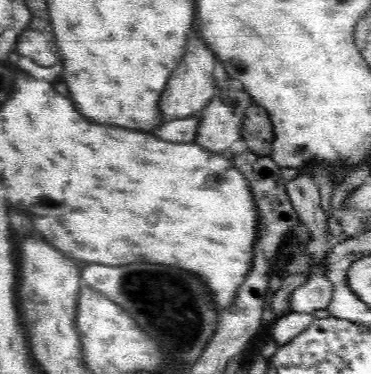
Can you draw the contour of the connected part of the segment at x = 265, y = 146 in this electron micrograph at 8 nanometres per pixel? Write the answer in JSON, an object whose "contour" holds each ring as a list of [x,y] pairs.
{"contour":[[[253,103],[245,111],[241,135],[251,153],[261,157],[271,155],[274,140],[273,130],[270,116],[263,107]]]}

